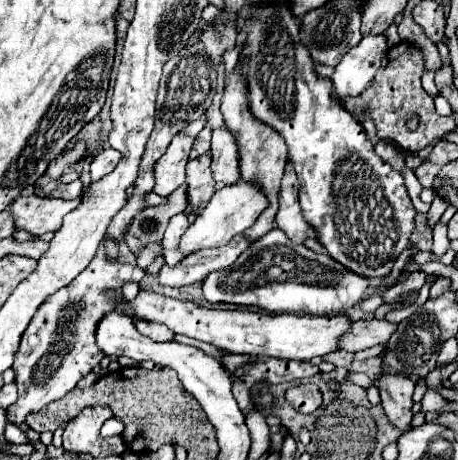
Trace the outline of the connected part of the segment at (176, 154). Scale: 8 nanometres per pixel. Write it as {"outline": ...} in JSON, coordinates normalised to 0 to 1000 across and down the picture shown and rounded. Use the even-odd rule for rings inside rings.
{"outline":[[[386,289],[369,311],[360,337],[338,359],[338,420],[365,428],[404,398],[406,359],[421,320],[421,298]]]}

